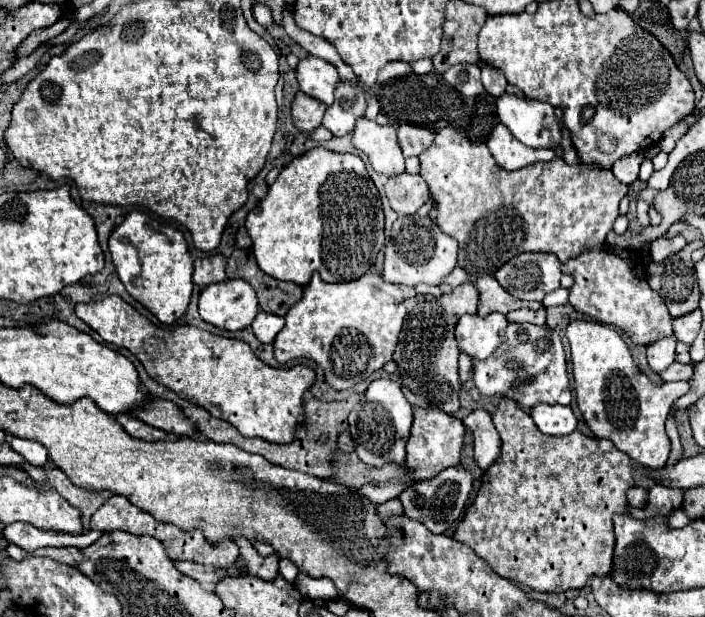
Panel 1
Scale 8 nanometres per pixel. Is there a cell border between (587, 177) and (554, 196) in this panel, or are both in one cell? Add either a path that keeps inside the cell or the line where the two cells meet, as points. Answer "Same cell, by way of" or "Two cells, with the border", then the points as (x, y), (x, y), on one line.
Same cell, by way of (569, 187)

